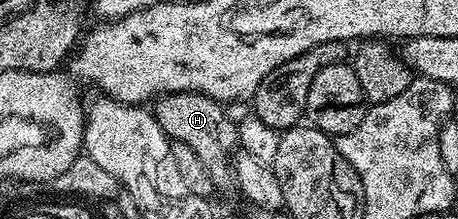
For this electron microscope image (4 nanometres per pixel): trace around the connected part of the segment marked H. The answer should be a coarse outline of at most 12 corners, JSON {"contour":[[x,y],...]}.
{"contour":[[200,92],[153,104],[171,140],[185,142],[219,186],[232,183],[236,121]]}

